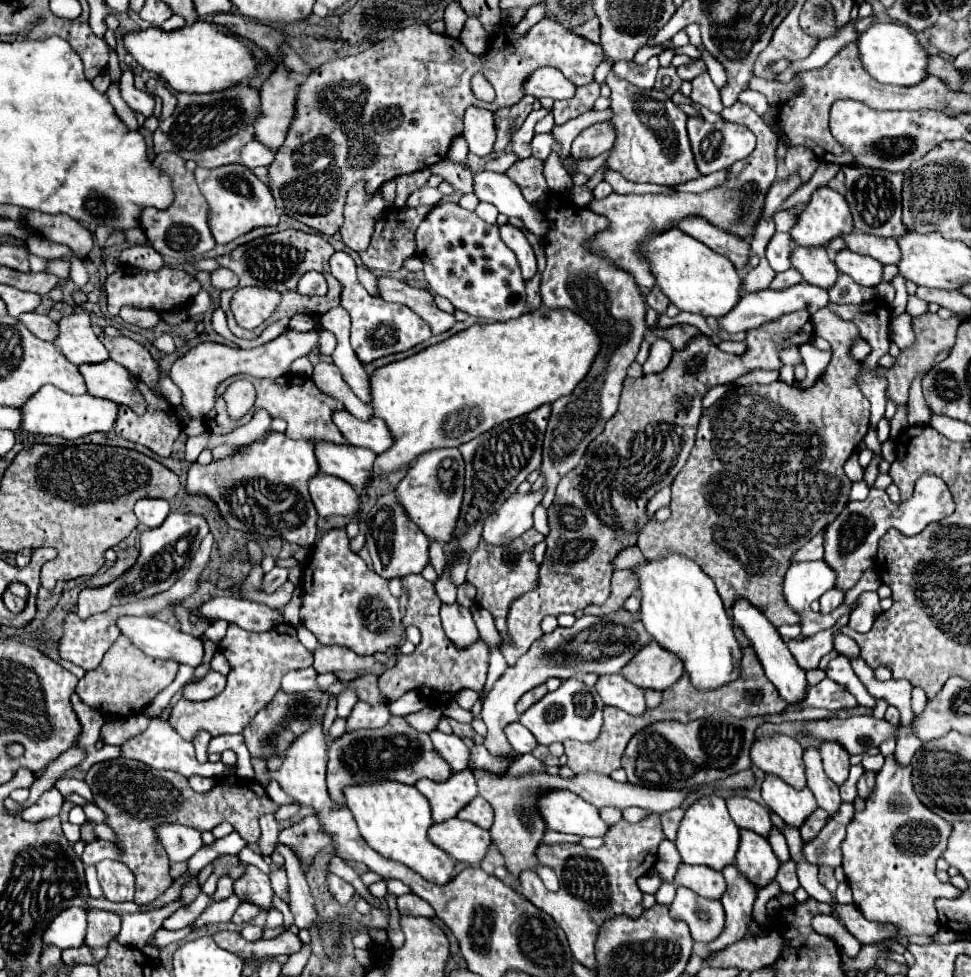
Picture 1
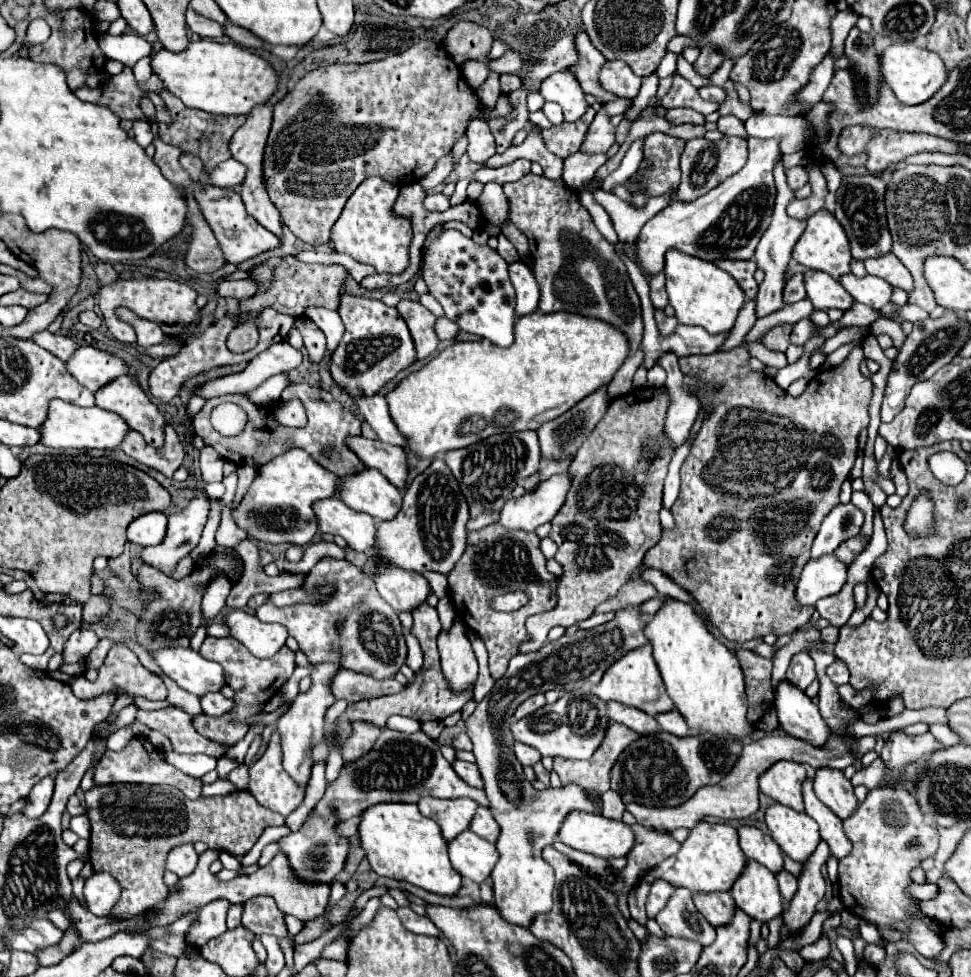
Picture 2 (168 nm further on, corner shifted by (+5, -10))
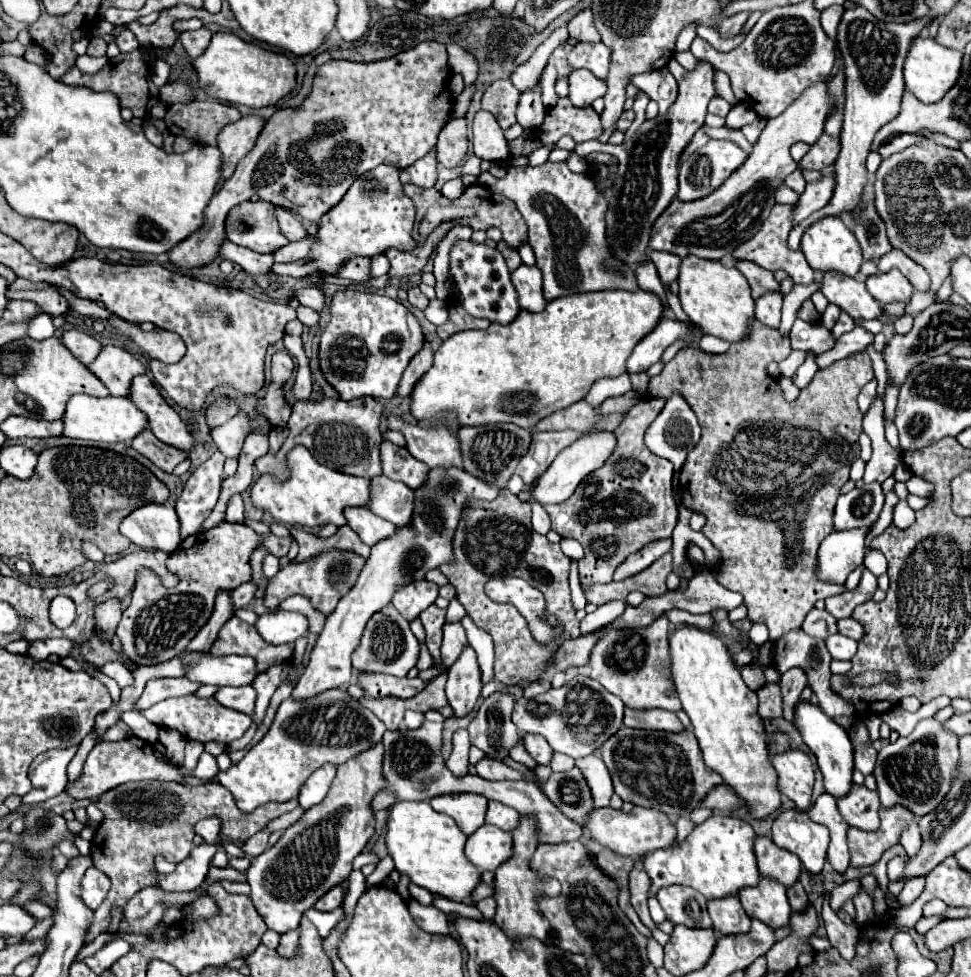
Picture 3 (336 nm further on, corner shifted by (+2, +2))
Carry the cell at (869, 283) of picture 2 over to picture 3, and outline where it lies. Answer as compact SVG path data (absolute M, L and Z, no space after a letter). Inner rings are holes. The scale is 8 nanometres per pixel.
M897 270L869 276L865 280L865 286L867 286L869 294L881 304L889 304L889 302L897 302L897 300L909 302L911 294L915 292L915 288L909 284L909 280L905 276L901 276L901 272L897 272Z

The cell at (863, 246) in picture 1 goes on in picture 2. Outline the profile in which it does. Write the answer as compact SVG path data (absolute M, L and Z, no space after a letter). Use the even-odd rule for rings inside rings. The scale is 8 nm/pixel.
M894 254L880 256L878 260L864 260L864 264L866 264L868 274L886 280L894 288L902 288L906 292L912 292L912 288L914 288L912 274L906 270L906 266Z

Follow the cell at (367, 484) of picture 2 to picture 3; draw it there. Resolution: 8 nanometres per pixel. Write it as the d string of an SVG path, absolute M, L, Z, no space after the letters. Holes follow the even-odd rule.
M385 474L373 476L369 484L369 504L367 508L377 516L403 526L411 522L413 514L413 490L397 480L387 478Z

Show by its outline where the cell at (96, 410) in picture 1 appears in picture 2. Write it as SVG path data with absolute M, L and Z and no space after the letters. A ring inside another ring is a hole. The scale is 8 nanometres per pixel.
M52 400L50 402L46 424L42 424L42 428L40 428L44 446L50 446L50 448L78 448L78 450L88 450L88 448L116 450L122 444L128 430L130 430L130 426L126 424L126 420L122 420L122 416L118 416L114 412L102 410L98 406L80 408L80 406L62 402L62 400Z

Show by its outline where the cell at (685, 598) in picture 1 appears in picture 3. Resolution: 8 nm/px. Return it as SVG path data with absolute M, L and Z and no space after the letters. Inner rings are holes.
M681 624L669 634L669 654L671 654L671 680L675 684L675 690L679 694L679 700L683 704L685 714L691 718L693 732L699 740L699 748L703 752L705 764L719 772L743 800L747 806L751 806L751 814L755 818L765 818L773 810L781 806L781 794L777 790L777 774L769 760L767 750L767 734L763 728L763 720L757 714L757 694L747 688L747 684L741 678L741 672L727 648L727 644L697 626Z

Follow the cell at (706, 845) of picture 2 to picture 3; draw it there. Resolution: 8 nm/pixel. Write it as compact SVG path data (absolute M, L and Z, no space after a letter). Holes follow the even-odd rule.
M711 816L703 824L695 826L693 832L677 846L649 852L641 858L645 872L651 878L648 897L656 895L659 888L671 884L685 884L701 892L707 900L721 898L727 894L737 894L743 886L755 886L759 880L759 870L753 854L753 828L733 816Z

